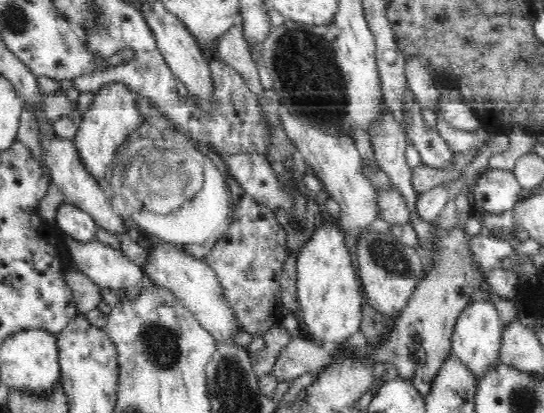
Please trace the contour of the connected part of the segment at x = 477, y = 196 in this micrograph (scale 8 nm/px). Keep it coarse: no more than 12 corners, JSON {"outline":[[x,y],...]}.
{"outline":[[484,170],[472,208],[494,214],[526,194],[514,171]]}

